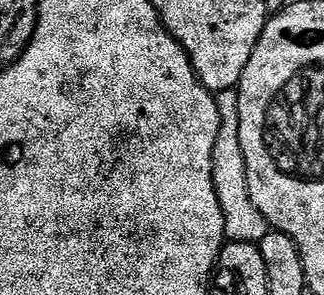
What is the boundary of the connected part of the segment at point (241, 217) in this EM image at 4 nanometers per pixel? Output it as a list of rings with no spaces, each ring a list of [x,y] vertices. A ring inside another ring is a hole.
[[[235,89],[222,91],[216,94],[218,103],[218,115],[220,116],[220,127],[218,129],[218,140],[214,143],[214,191],[218,191],[218,204],[222,206],[222,219],[224,220],[224,235],[228,241],[238,243],[250,243],[259,245],[262,239],[270,231],[267,219],[254,207],[254,199],[250,199],[250,183],[246,179],[246,155],[242,155],[242,139],[238,135],[238,95]]]

